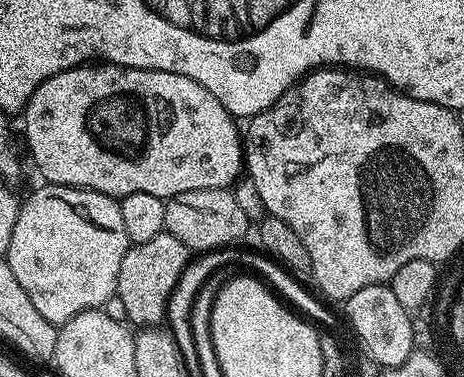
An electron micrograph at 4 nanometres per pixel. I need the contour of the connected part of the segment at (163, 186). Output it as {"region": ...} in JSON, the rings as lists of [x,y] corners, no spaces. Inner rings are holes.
{"region":[[[85,64],[75,66],[66,72],[50,76],[30,96],[22,111],[24,117],[24,138],[28,141],[28,150],[32,153],[32,162],[45,183],[53,186],[76,186],[79,190],[97,190],[117,200],[130,196],[130,192],[150,192],[165,200],[178,196],[182,192],[195,190],[227,190],[235,187],[241,177],[244,165],[244,147],[242,130],[237,119],[202,84],[190,80],[190,76],[178,76],[174,72],[161,70],[135,70],[132,66],[114,66],[111,64]]]}

